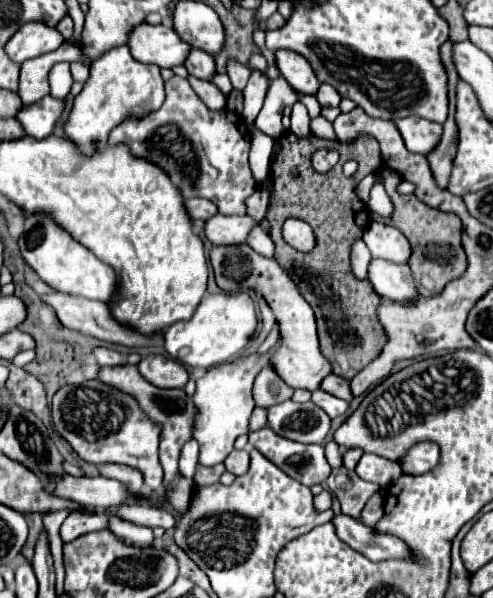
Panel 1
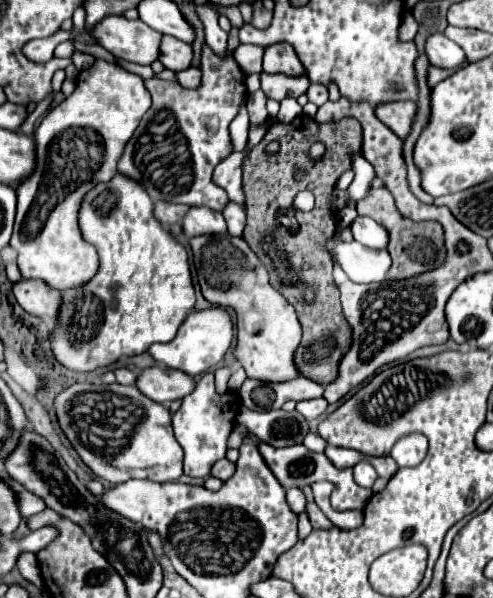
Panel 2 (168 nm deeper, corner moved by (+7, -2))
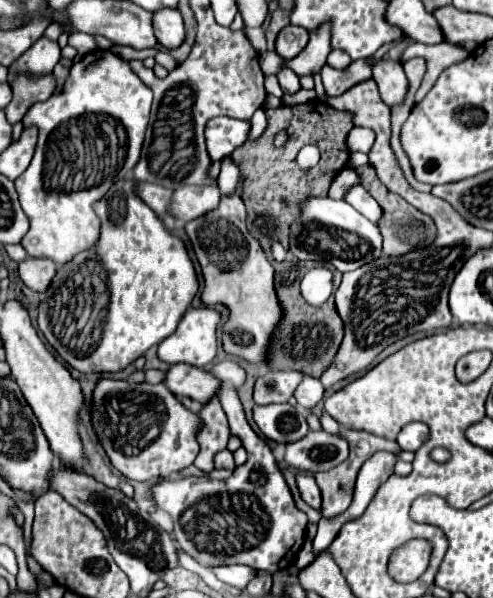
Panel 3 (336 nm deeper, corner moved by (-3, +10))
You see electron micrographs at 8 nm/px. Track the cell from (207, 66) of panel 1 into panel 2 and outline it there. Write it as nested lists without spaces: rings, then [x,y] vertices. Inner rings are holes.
[[[163,36],[159,60],[163,62],[165,68],[181,72],[181,70],[187,70],[191,66],[193,50],[189,44],[185,44],[181,40],[173,40],[173,36]]]

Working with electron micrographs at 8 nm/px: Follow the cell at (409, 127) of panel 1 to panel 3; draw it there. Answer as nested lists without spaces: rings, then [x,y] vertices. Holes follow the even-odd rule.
[[[379,58],[371,62],[371,68],[373,68],[373,80],[377,82],[381,100],[387,106],[399,104],[407,92],[407,76],[403,72],[403,66],[395,60]]]

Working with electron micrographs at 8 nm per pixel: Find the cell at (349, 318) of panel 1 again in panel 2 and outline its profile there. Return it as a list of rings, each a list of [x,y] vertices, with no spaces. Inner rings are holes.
[[[299,116],[293,124],[271,124],[265,138],[243,160],[243,188],[247,196],[247,226],[243,238],[265,264],[273,288],[277,288],[295,306],[303,326],[303,340],[297,348],[297,368],[301,368],[303,376],[317,380],[319,384],[329,384],[339,376],[339,362],[353,344],[353,328],[343,316],[339,292],[331,274],[333,262],[325,244],[337,228],[337,214],[329,204],[335,184],[341,174],[351,168],[353,154],[359,154],[361,148],[363,130],[355,118],[345,118],[337,124],[317,124],[307,116]],[[271,142],[279,142],[279,152],[269,154],[265,150]],[[313,142],[323,142],[327,146],[325,156],[315,164],[307,158]],[[297,170],[303,170],[305,178],[297,180]],[[303,190],[313,192],[315,208],[311,212],[297,210],[295,218],[299,222],[299,230],[291,232],[277,222],[277,212],[291,208],[295,196]],[[307,292],[315,292],[313,302],[303,300],[303,294]]]

